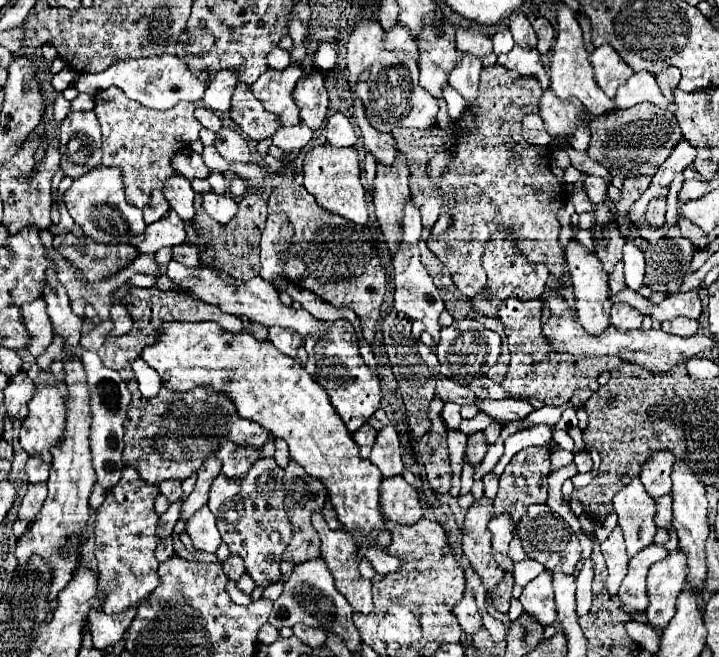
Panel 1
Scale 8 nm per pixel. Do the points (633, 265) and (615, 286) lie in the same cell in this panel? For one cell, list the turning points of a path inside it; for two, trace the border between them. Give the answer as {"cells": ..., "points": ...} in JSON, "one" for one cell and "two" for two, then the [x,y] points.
{"cells":"two","points":[[621,261],[621,263],[623,263],[623,273],[625,276],[625,283],[627,287]]}

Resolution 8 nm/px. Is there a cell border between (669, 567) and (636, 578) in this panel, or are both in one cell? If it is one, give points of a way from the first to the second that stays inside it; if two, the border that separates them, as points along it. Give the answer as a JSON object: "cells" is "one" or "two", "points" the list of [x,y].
{"cells":"two","points":[[643,610],[648,605],[648,570],[652,567],[652,564],[664,560],[669,552]]}

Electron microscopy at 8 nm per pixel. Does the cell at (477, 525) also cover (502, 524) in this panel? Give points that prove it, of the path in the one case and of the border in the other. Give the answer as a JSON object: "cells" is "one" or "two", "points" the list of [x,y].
{"cells":"two","points":[[494,515],[488,524],[489,535],[491,535],[491,555],[493,561],[505,573]]}

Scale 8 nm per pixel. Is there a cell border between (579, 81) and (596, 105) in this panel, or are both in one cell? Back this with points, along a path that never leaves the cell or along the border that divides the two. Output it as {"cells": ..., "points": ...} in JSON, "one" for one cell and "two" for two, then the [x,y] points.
{"cells":"one","points":[[592,92]]}

